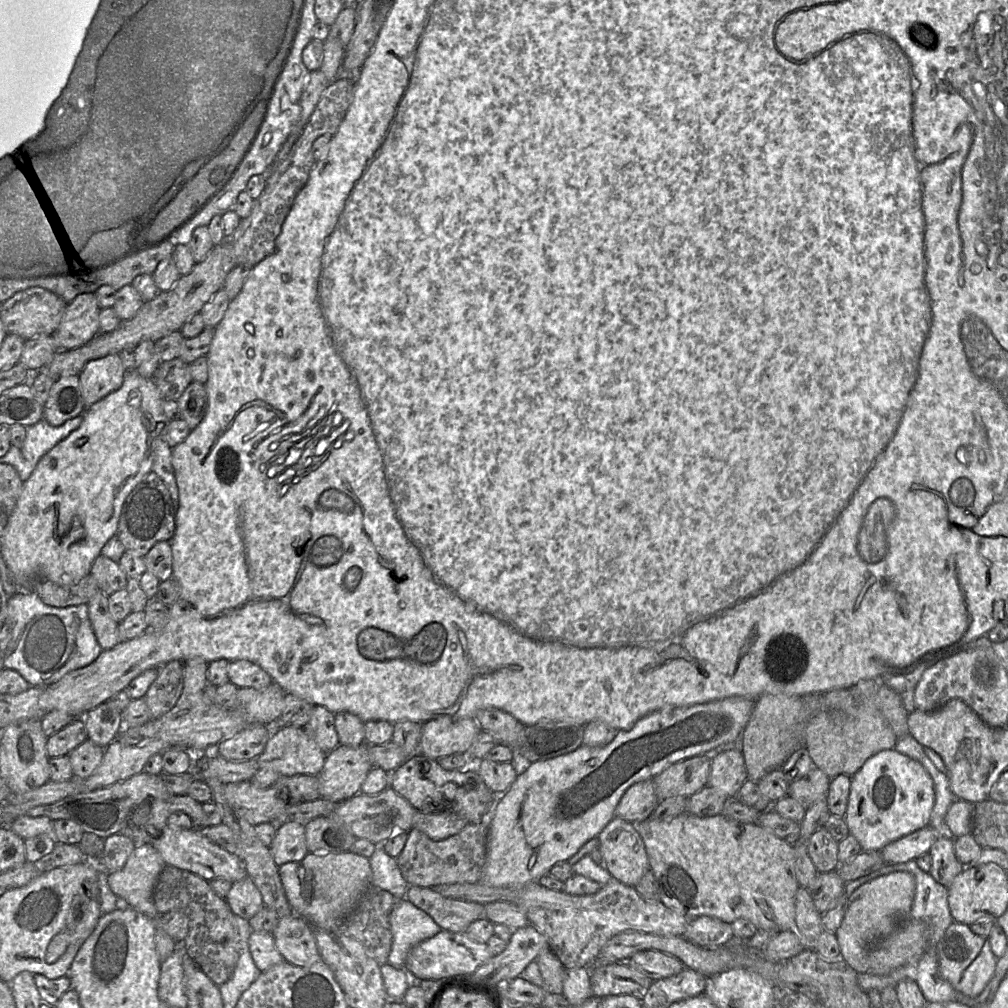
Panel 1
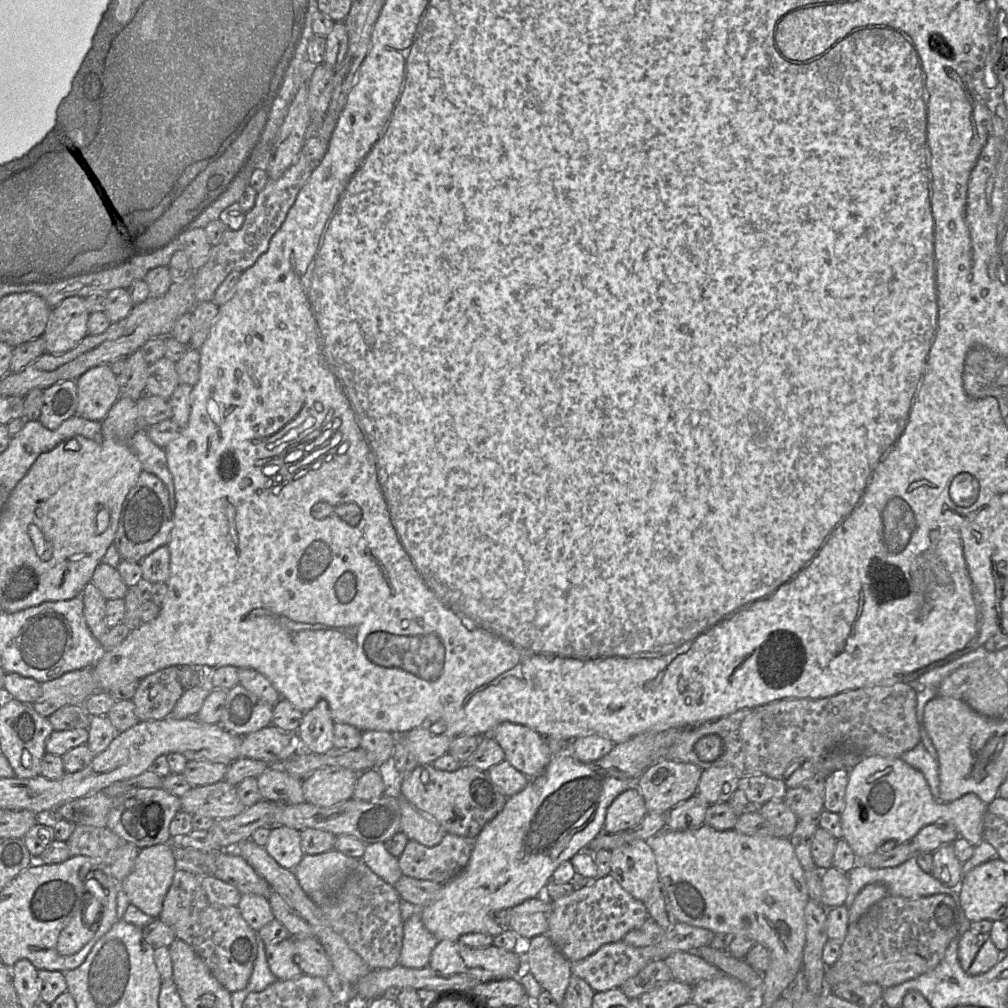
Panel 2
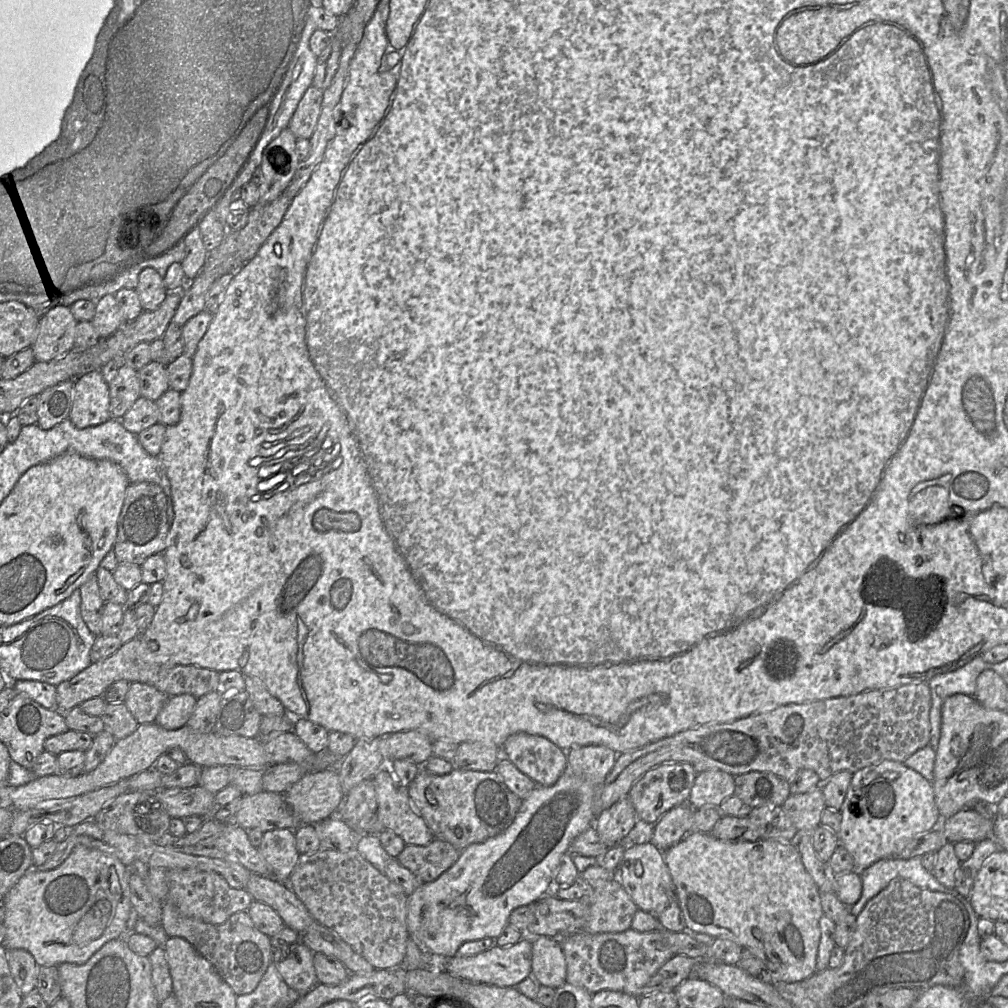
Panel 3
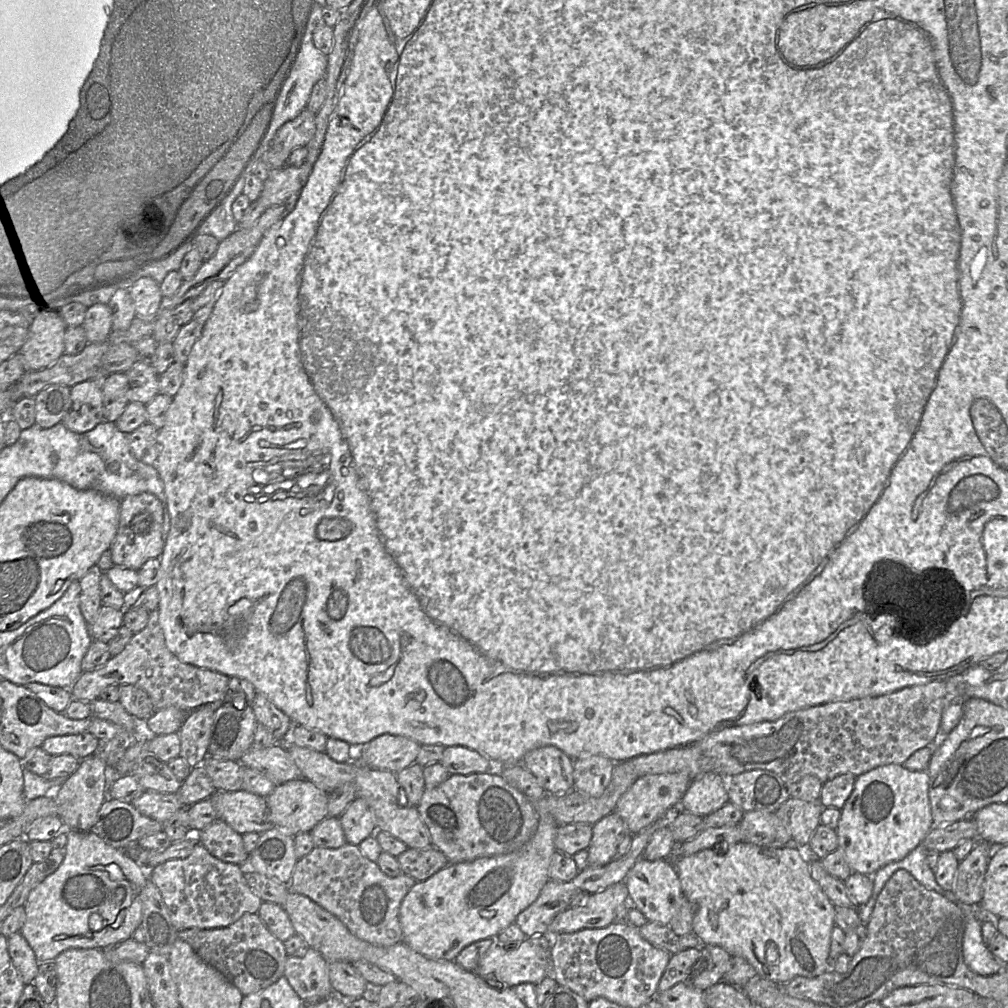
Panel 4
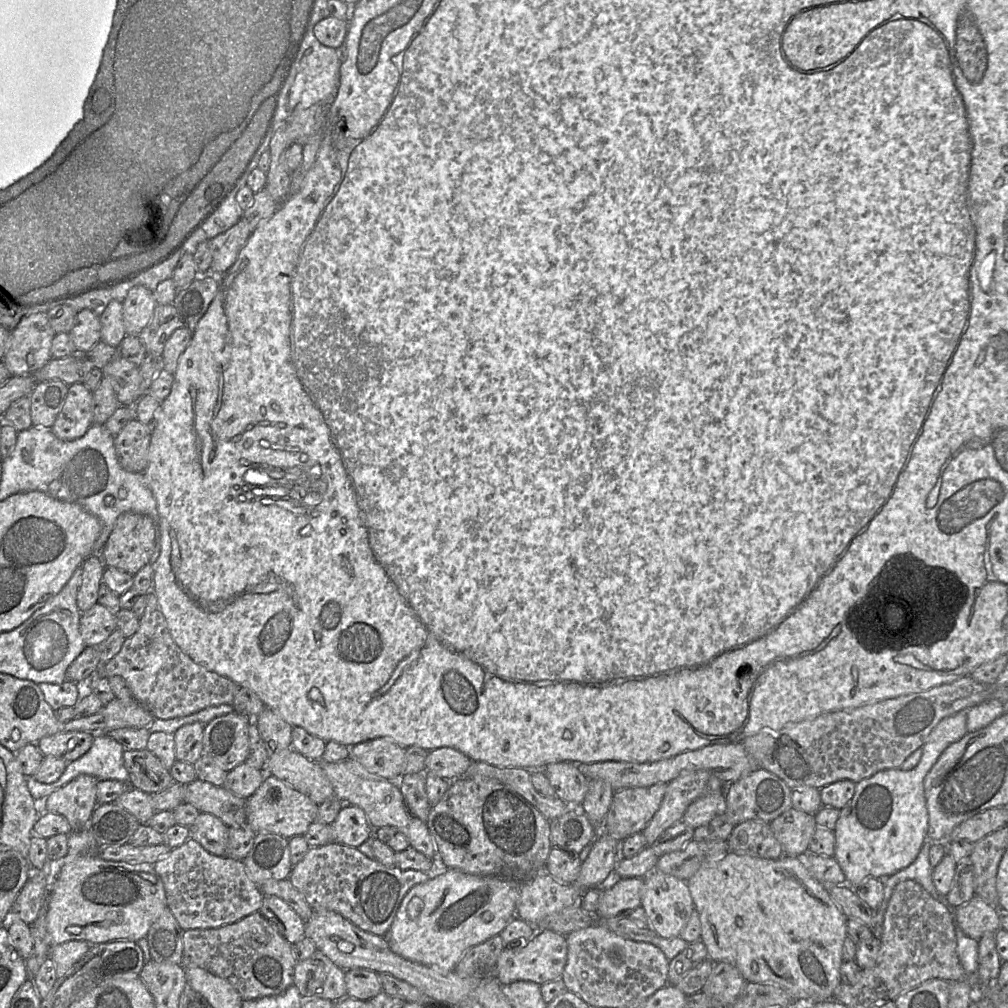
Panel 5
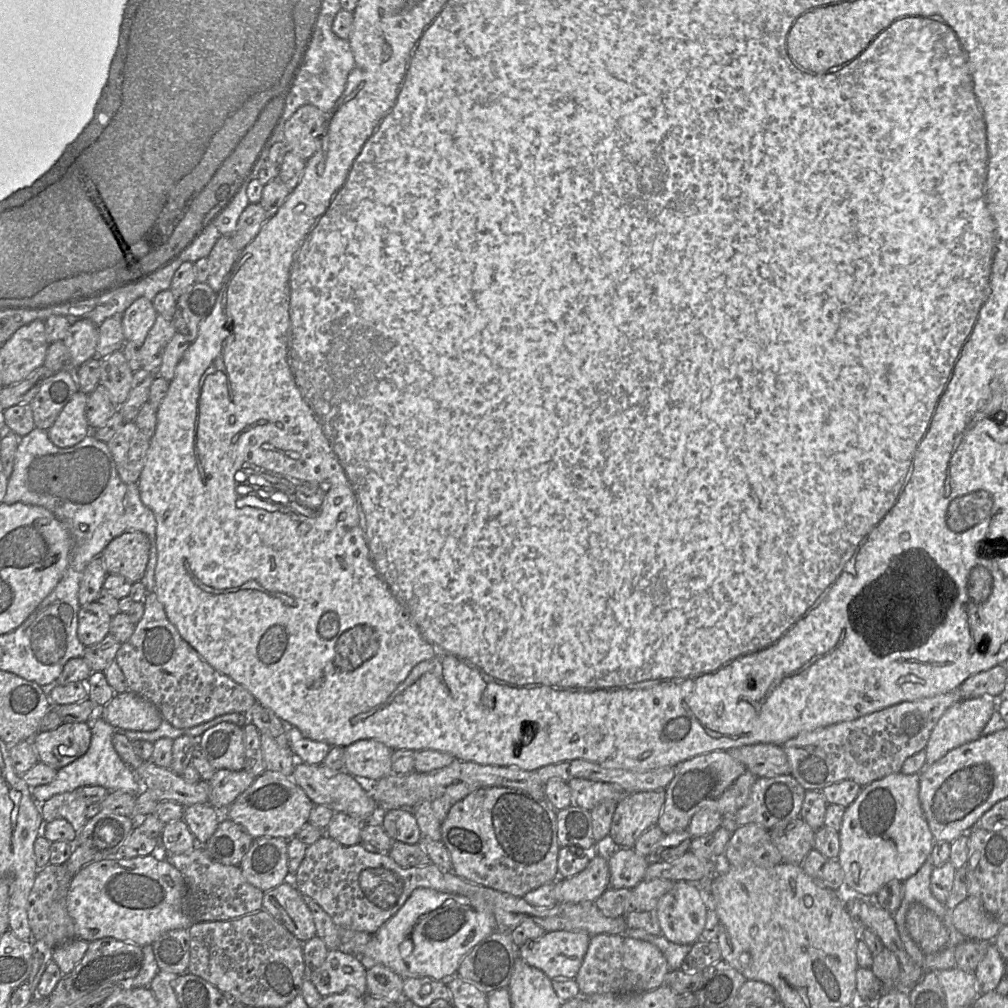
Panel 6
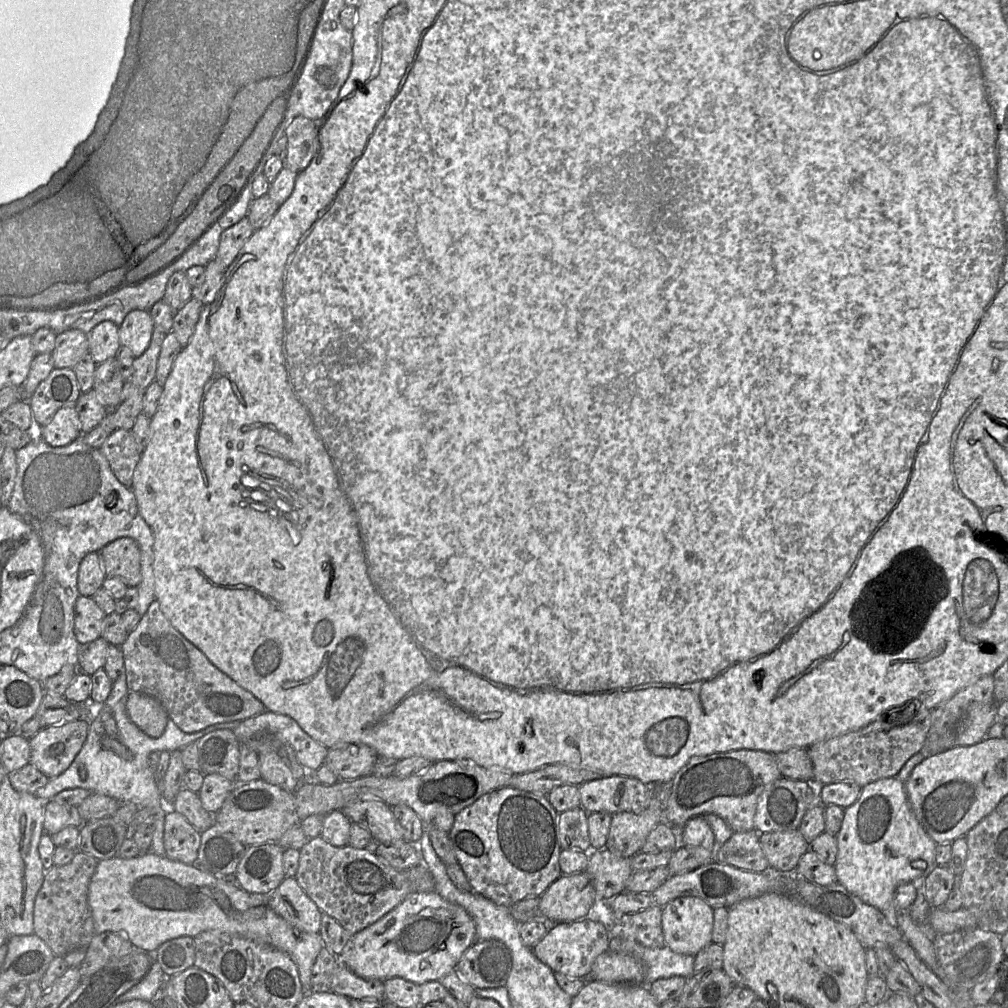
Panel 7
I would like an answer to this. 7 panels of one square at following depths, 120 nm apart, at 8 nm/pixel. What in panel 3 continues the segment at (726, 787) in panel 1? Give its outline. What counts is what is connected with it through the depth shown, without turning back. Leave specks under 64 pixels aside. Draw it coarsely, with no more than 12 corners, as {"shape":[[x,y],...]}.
{"shape":[[720,770],[697,773],[686,804],[720,806],[734,778]]}

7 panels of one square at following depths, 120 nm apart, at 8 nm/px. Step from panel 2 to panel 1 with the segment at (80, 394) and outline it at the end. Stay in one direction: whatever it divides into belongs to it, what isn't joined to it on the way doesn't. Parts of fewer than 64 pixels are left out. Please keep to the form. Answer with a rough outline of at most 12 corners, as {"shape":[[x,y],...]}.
{"shape":[[119,354],[89,361],[79,374],[85,409],[118,390]]}

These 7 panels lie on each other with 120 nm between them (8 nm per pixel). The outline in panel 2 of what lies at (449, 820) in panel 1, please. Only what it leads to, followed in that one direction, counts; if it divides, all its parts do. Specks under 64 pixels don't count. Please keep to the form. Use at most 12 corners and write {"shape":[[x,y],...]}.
{"shape":[[399,796],[400,830],[433,847],[446,835],[429,813]]}

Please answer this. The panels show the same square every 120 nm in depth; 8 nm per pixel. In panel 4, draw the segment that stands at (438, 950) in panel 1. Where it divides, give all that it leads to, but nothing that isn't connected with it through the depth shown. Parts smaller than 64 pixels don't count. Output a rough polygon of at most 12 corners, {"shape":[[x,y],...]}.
{"shape":[[526,937],[513,950],[496,942],[476,973],[507,987],[552,976],[552,947]]}

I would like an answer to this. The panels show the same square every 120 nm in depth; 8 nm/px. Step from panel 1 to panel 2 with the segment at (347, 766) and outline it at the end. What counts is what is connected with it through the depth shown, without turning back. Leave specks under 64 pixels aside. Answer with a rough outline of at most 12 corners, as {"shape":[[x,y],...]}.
{"shape":[[325,767],[303,779],[306,802],[353,798],[359,773]]}

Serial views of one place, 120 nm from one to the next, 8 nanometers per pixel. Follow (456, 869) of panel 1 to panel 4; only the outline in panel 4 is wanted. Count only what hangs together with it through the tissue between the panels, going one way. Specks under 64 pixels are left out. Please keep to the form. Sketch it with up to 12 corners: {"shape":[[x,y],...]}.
{"shape":[[434,846],[397,857],[402,873],[425,881],[449,864]]}

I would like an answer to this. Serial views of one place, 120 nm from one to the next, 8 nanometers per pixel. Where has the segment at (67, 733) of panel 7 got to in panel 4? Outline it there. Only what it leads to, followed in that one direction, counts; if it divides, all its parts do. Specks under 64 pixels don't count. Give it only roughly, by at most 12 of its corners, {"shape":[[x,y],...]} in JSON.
{"shape":[[89,732],[52,736],[41,748],[50,756],[78,760],[99,751]]}

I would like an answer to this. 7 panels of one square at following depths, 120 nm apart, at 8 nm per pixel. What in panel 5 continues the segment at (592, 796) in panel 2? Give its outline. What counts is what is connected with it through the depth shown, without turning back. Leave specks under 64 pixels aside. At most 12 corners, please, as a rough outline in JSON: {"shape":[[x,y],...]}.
{"shape":[[441,869],[384,937],[452,971],[516,917],[522,883]]}

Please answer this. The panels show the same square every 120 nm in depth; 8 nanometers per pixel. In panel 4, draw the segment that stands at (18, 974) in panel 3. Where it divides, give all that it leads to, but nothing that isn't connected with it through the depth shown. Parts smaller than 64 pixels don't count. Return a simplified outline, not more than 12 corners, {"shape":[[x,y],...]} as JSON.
{"shape":[[20,932],[7,937],[22,982],[33,983],[39,961]]}

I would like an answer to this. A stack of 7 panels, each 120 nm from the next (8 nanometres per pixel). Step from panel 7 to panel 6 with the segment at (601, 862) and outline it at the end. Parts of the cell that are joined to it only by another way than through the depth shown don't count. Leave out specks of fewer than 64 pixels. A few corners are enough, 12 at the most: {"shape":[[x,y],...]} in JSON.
{"shape":[[633,848],[608,853],[610,885],[636,887],[649,863]]}

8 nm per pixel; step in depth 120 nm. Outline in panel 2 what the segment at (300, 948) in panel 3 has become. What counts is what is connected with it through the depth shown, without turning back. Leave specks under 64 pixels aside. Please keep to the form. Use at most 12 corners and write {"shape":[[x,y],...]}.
{"shape":[[294,939],[264,945],[278,980],[303,974],[294,962]]}

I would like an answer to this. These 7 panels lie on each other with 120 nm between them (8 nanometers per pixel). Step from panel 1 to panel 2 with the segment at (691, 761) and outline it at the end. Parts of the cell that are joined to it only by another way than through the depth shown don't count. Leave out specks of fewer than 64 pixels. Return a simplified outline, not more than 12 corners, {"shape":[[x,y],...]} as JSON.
{"shape":[[661,759],[636,787],[648,813],[696,795],[702,769]]}

